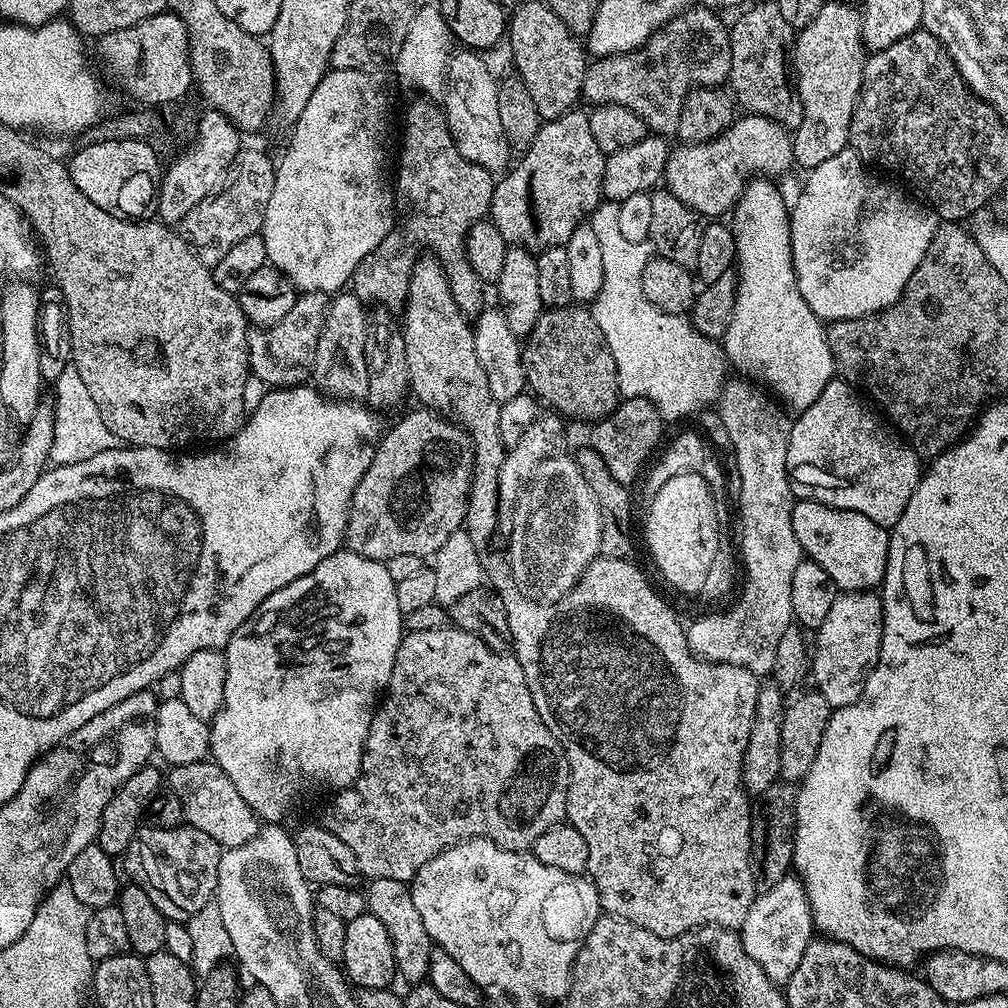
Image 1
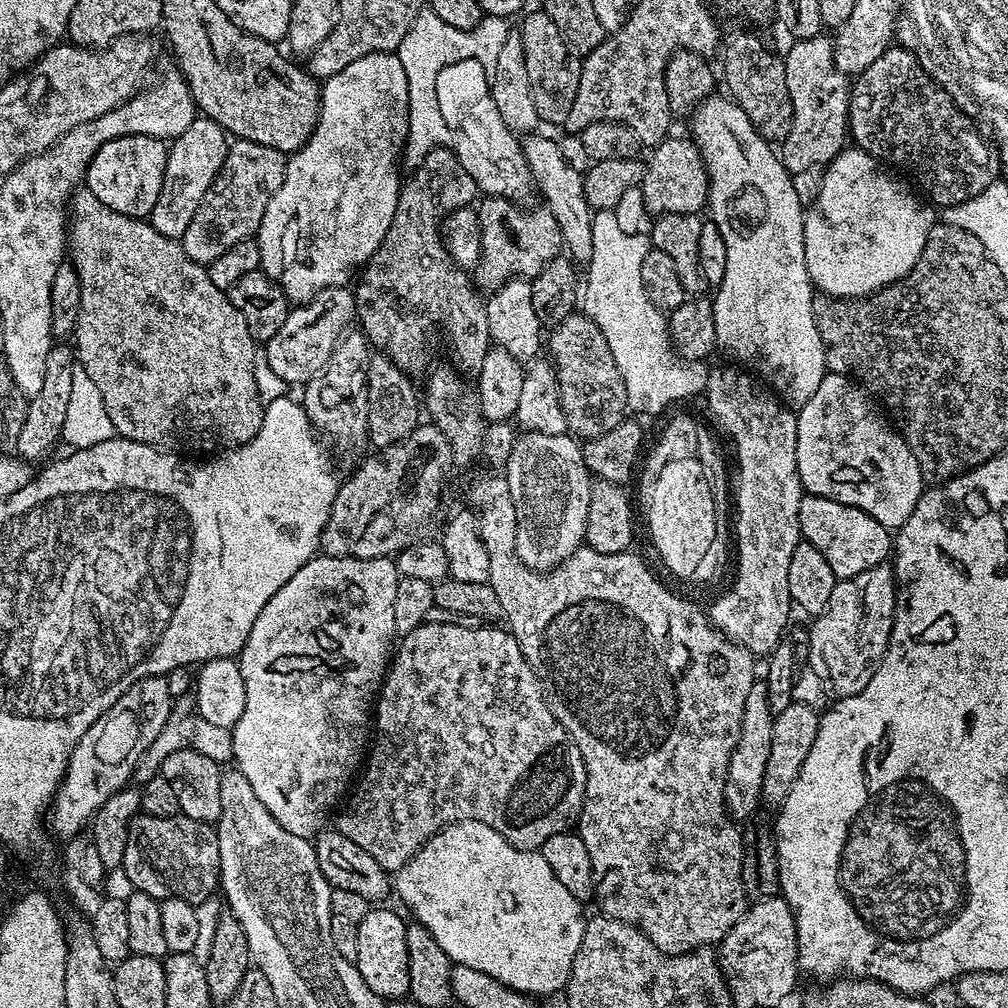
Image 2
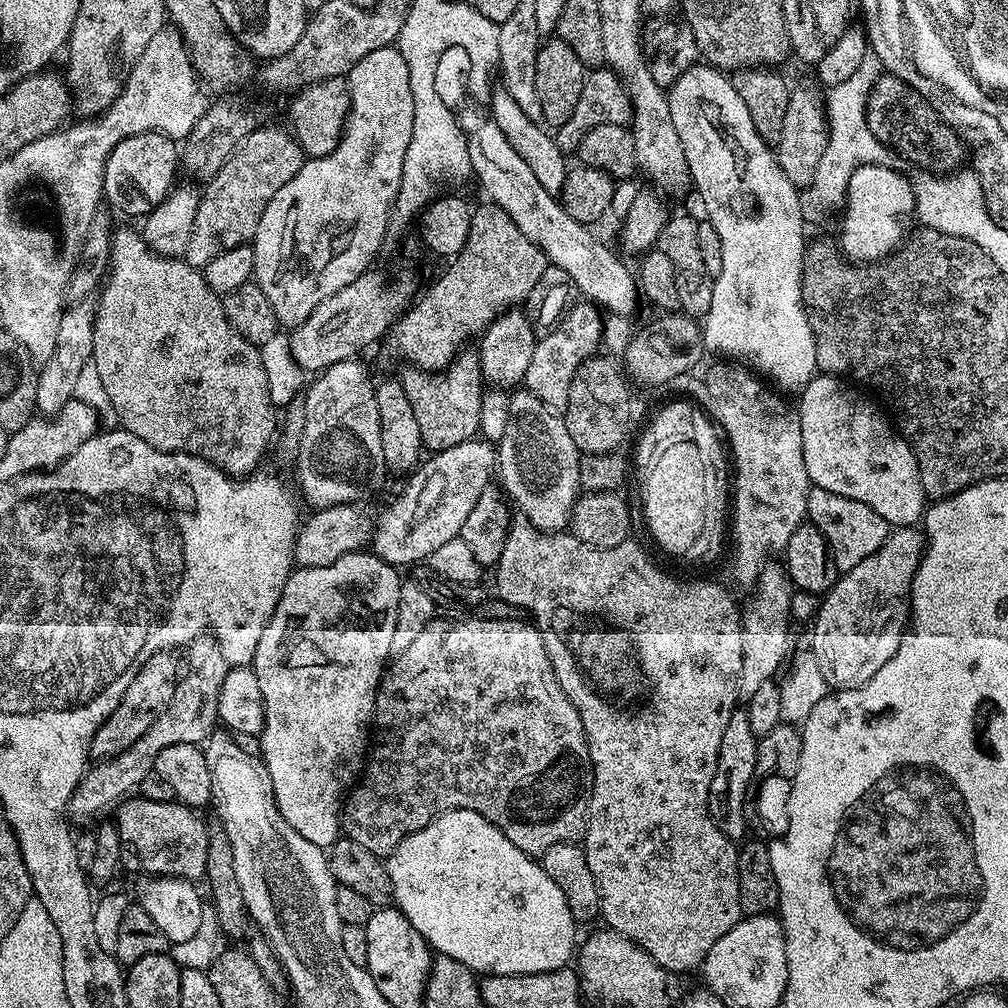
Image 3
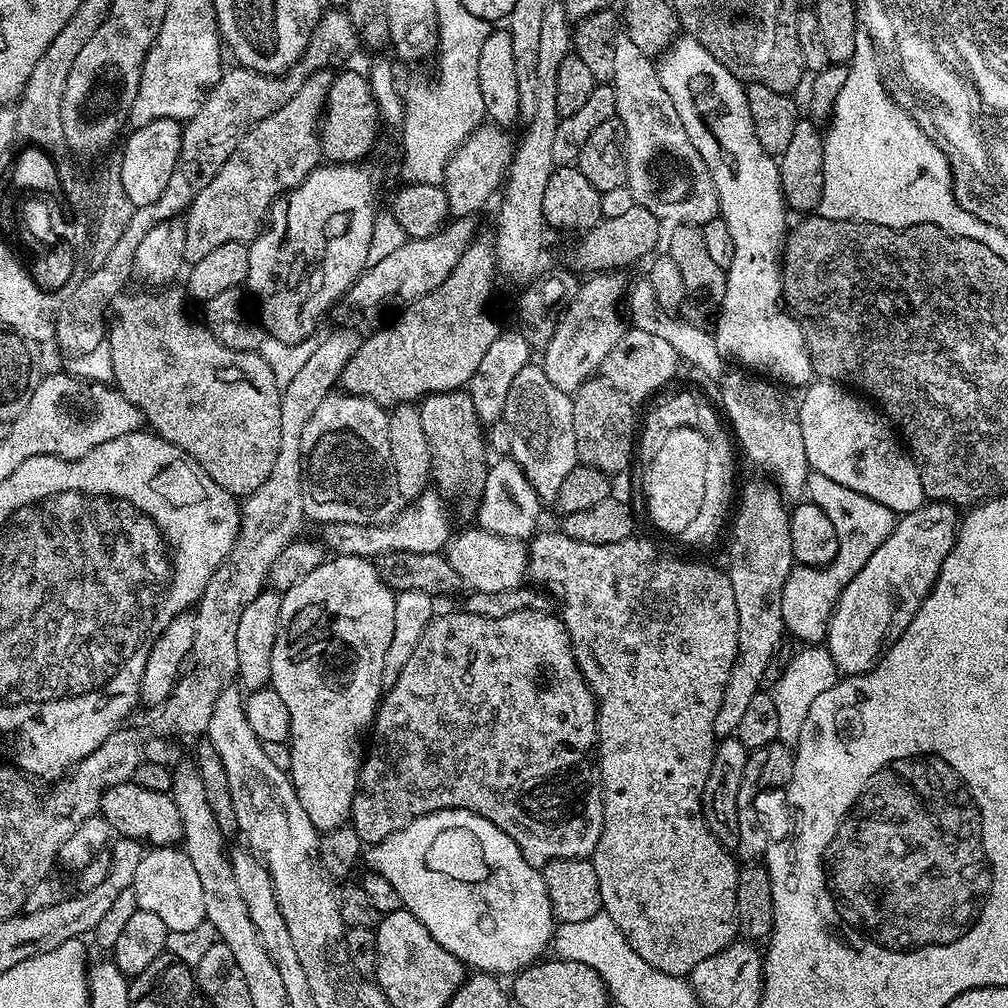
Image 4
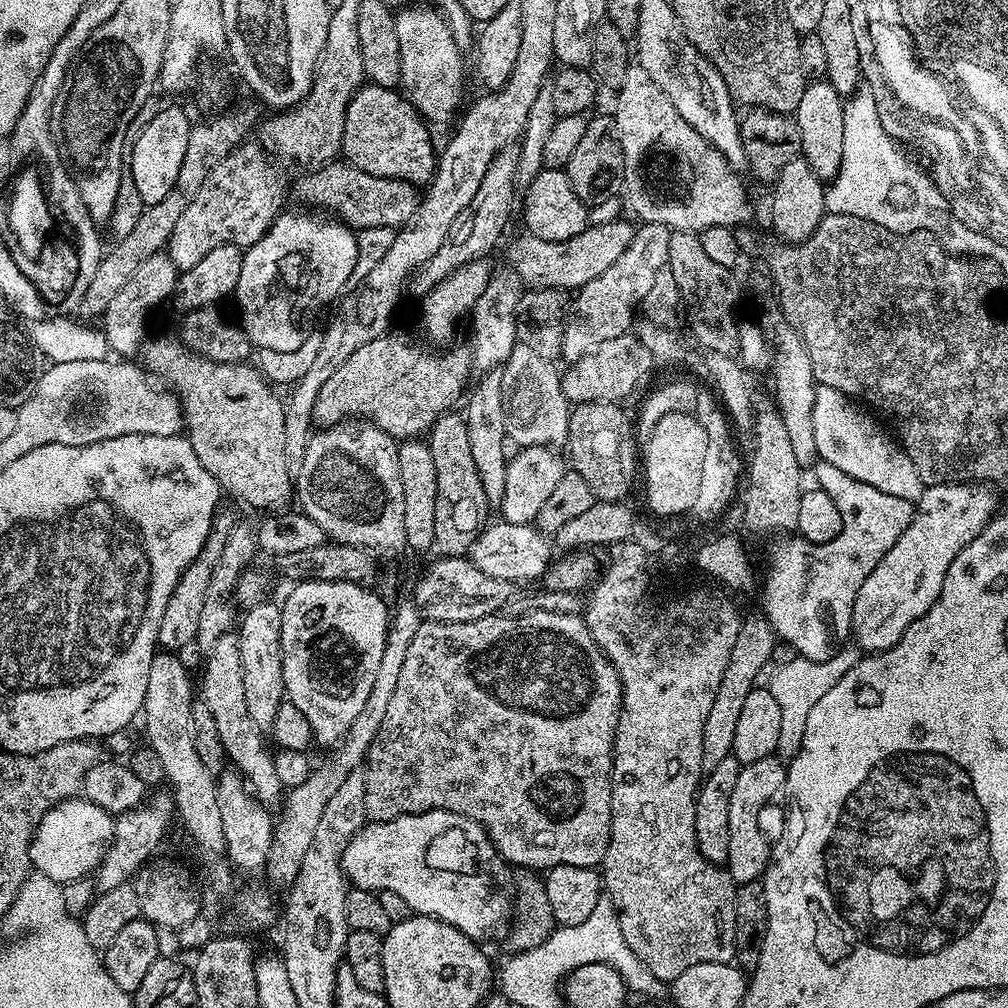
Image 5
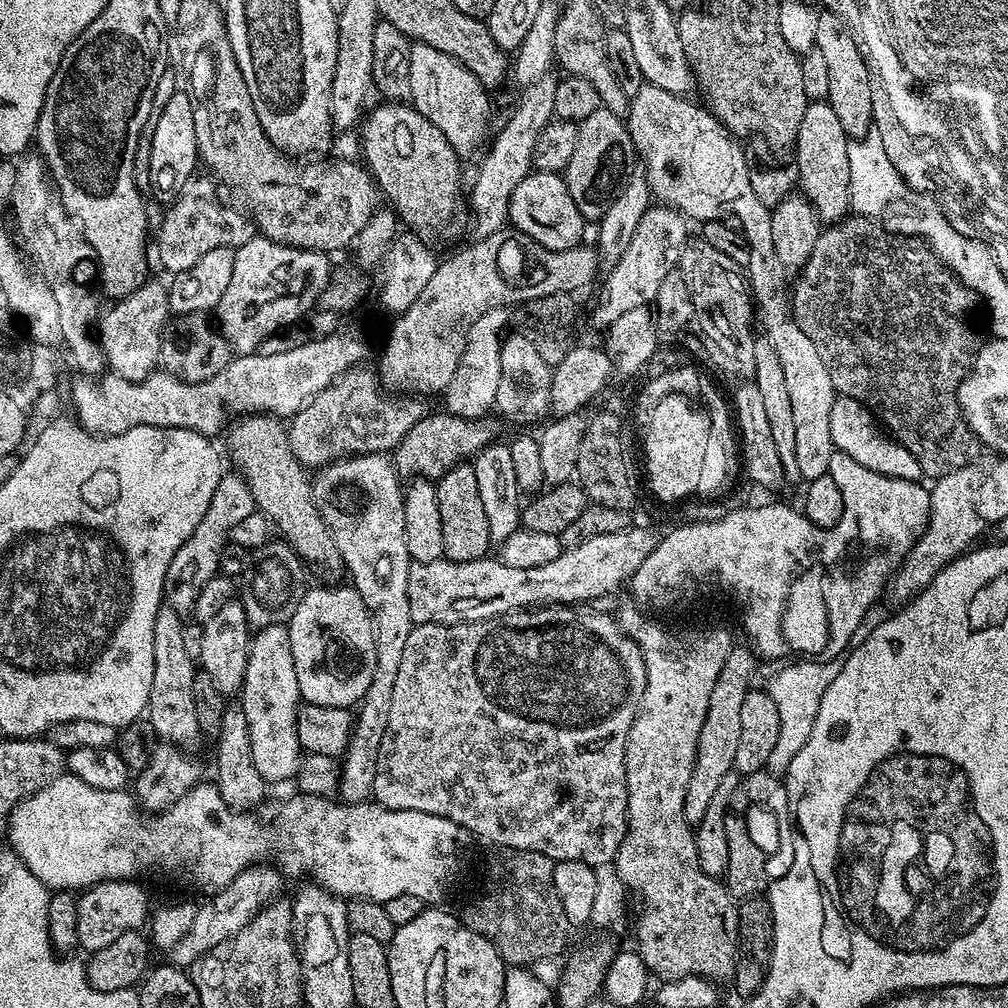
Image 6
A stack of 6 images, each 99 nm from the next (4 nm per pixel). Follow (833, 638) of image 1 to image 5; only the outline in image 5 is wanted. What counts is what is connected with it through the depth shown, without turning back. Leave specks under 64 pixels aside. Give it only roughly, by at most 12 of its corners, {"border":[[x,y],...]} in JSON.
{"border":[[930,484],[854,598],[865,653],[893,648],[997,515],[987,484]]}

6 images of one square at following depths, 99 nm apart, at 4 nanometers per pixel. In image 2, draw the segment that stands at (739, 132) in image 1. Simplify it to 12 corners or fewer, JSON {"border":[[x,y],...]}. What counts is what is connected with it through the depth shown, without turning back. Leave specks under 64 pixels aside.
{"border":[[691,139],[651,149],[638,195],[653,217],[700,214],[708,171]]}

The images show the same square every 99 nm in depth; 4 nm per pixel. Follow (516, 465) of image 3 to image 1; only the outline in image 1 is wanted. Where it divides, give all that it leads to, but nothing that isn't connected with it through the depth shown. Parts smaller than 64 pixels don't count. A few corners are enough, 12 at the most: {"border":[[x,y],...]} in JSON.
{"border":[[571,455],[541,464],[511,513],[506,564],[563,601],[604,519]]}

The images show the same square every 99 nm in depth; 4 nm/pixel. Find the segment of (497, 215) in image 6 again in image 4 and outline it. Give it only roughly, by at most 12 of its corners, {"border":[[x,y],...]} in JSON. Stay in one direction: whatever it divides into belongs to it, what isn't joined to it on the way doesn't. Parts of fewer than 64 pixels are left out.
{"border":[[472,218],[408,238],[346,300],[403,306],[438,290],[477,239]]}

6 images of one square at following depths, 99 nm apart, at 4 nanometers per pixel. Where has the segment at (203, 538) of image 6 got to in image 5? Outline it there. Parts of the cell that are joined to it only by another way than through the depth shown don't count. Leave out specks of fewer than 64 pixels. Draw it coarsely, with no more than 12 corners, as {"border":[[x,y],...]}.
{"border":[[217,511],[158,622],[157,645],[196,639],[210,576],[238,516]]}

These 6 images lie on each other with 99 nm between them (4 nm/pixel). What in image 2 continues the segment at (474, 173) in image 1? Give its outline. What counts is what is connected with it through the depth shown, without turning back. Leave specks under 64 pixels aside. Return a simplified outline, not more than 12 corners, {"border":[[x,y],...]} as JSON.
{"border":[[448,146],[403,181],[359,269],[356,320],[413,378],[440,320],[465,377],[492,344],[488,305],[440,225],[477,199]]}

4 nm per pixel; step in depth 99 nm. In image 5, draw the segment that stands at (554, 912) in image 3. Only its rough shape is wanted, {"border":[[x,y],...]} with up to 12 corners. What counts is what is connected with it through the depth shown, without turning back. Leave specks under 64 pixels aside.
{"border":[[446,810],[365,823],[351,887],[394,890],[477,942],[509,927],[481,824]]}

